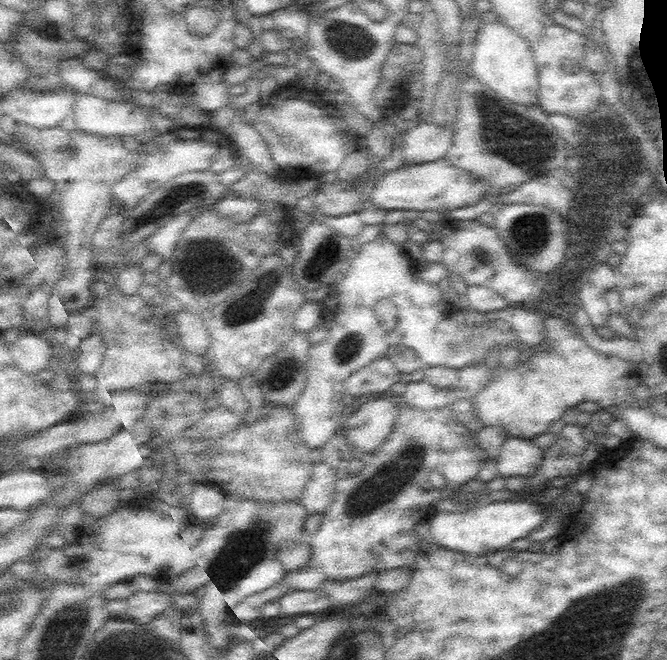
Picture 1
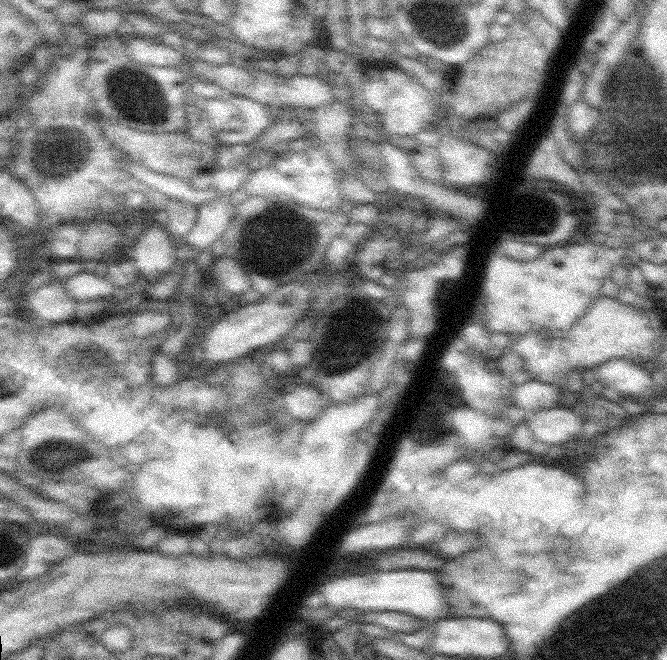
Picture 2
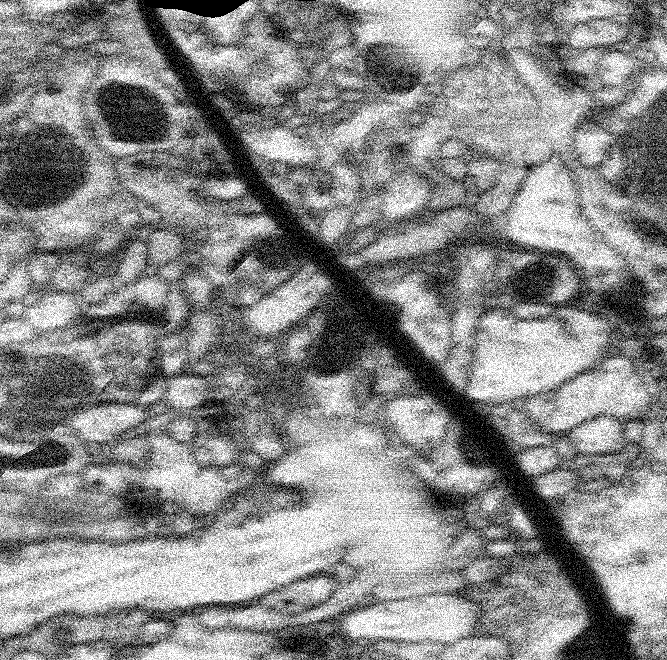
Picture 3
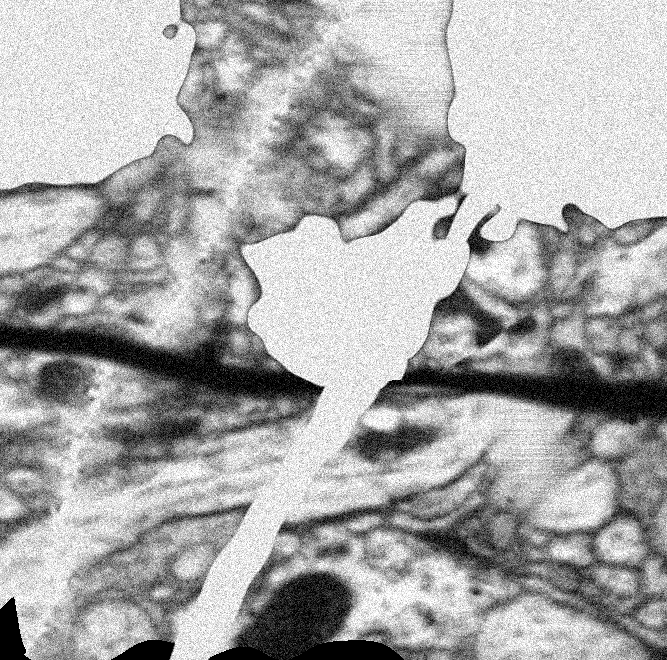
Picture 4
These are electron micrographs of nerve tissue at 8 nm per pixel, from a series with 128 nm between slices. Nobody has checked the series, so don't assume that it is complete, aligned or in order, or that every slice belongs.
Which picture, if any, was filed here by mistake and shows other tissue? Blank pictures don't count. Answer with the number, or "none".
none

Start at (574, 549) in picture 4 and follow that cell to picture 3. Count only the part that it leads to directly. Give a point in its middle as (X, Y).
(415, 654)

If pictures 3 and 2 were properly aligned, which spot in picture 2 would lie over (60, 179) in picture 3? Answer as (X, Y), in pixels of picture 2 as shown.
(76, 157)

